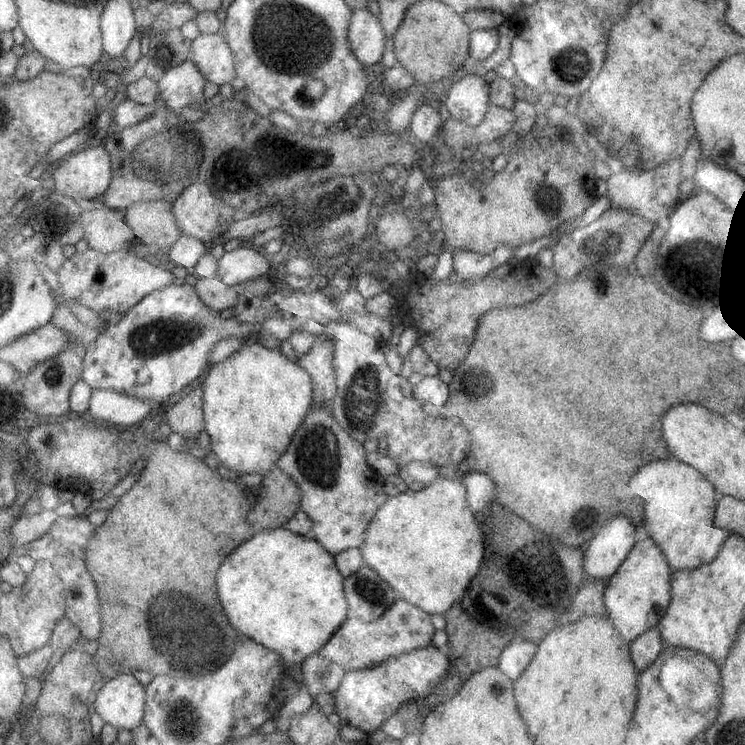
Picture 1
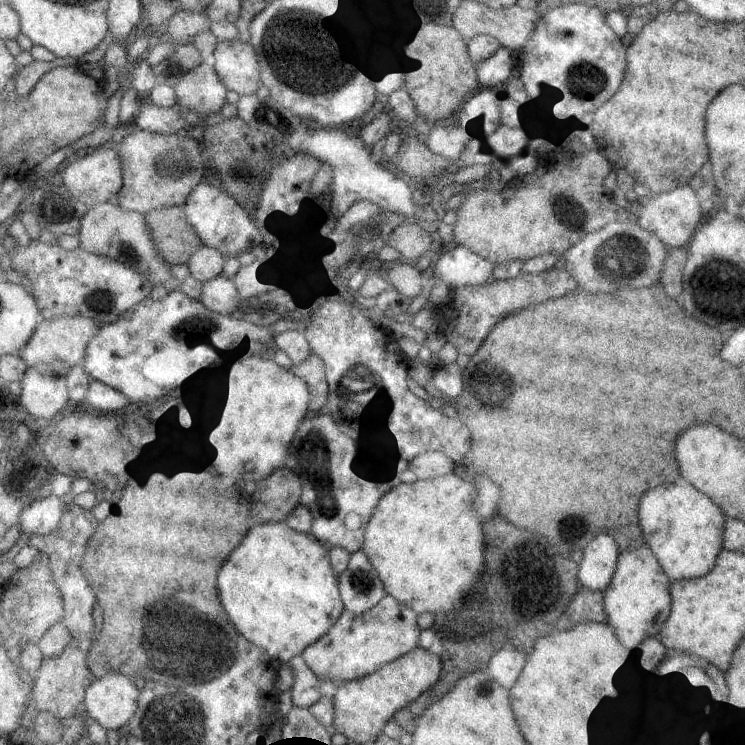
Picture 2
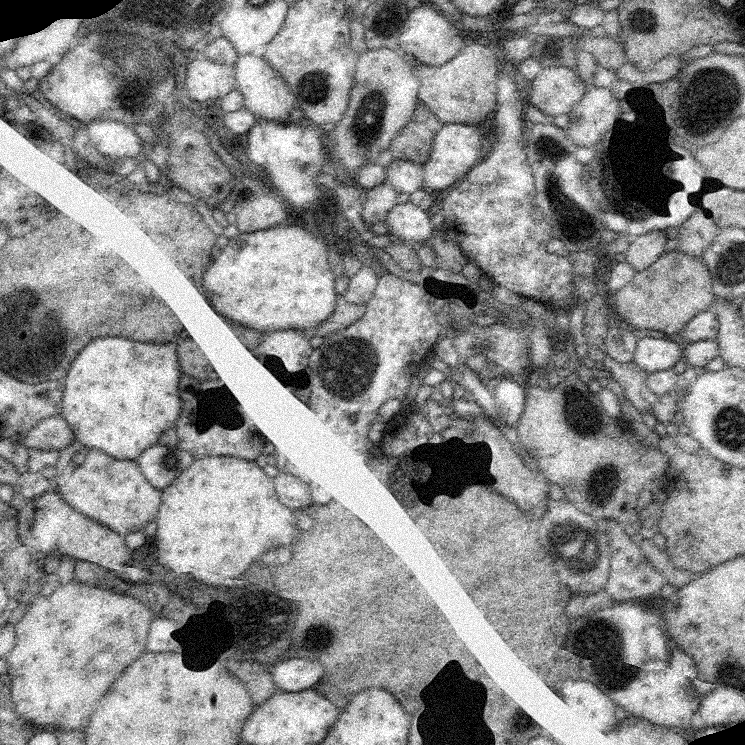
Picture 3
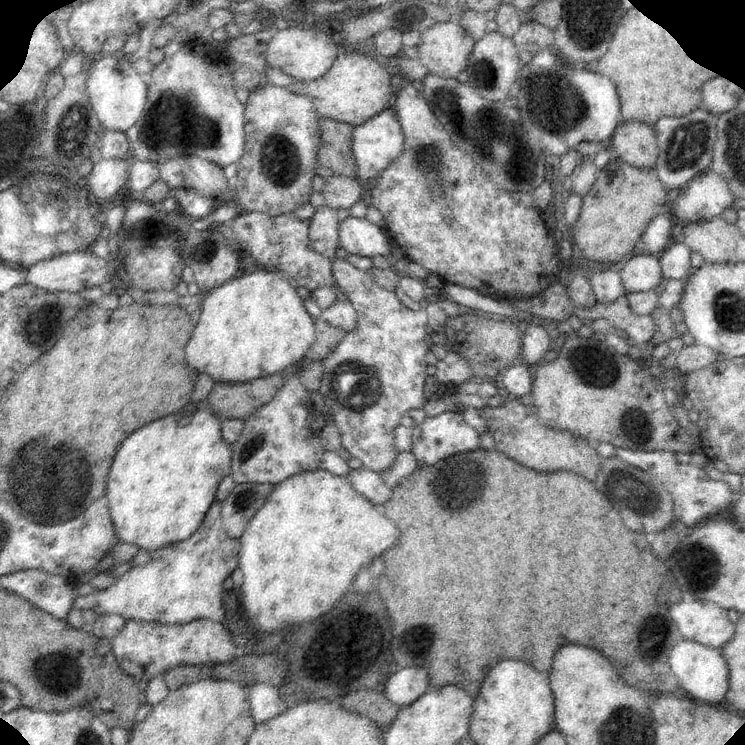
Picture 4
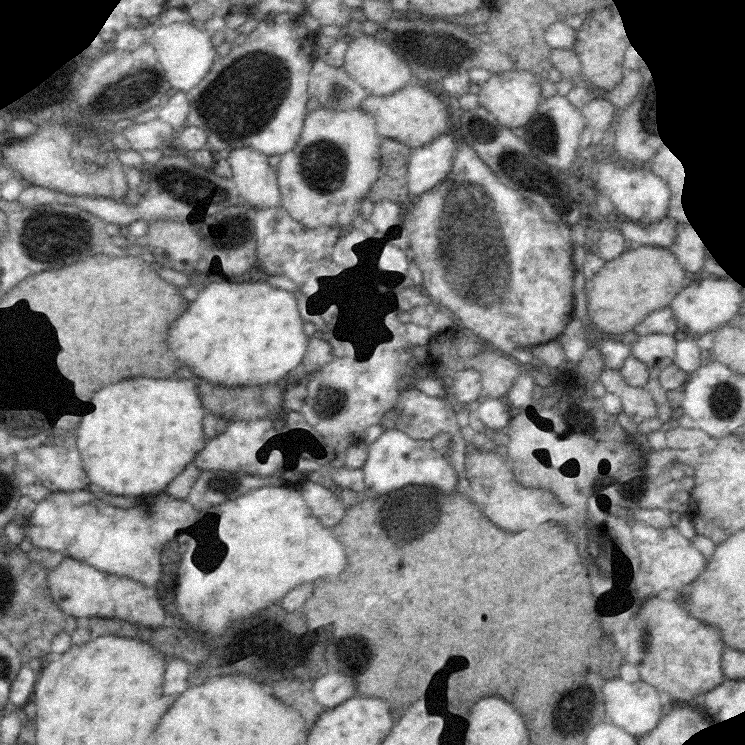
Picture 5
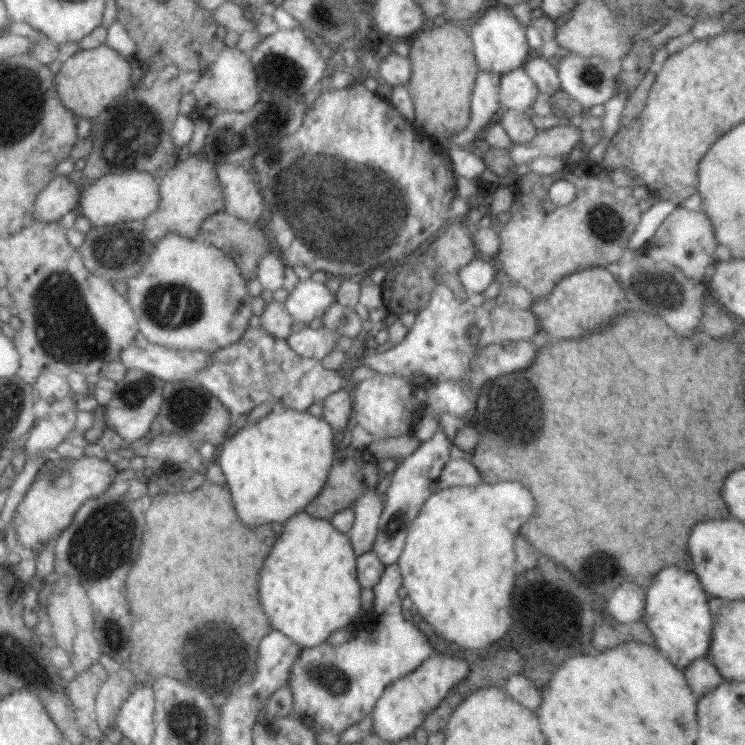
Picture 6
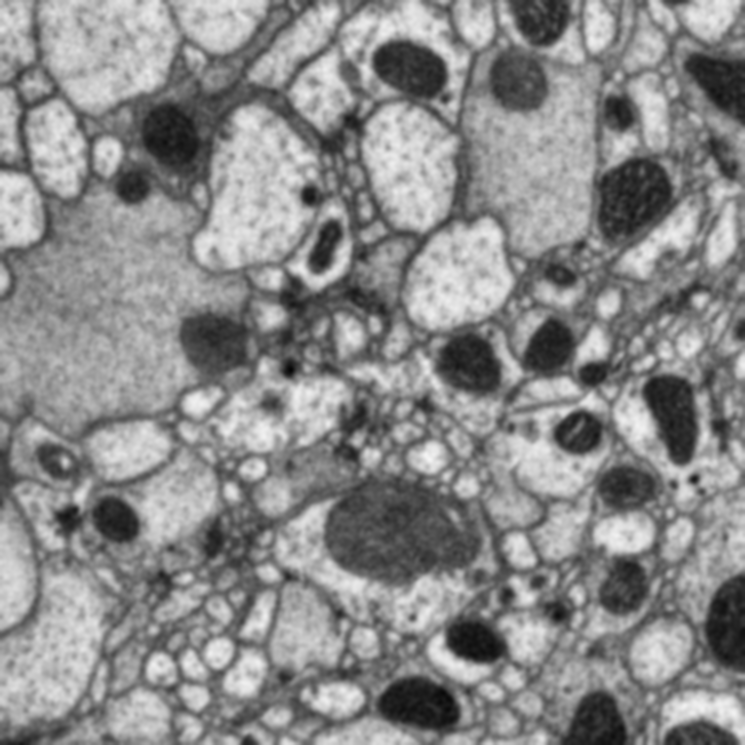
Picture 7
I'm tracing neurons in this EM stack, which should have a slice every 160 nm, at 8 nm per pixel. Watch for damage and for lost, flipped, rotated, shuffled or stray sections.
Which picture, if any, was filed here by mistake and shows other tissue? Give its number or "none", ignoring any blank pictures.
none

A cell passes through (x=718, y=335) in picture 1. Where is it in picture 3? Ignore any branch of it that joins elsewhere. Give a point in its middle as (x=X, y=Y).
(x=594, y=712)

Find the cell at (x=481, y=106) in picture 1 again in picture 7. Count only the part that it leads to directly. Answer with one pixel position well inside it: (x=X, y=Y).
(x=217, y=652)

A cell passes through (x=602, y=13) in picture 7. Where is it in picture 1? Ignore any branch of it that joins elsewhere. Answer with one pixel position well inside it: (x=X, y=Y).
(x=120, y=701)

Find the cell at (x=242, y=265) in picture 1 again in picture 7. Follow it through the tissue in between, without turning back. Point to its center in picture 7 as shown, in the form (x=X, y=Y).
(x=428, y=456)

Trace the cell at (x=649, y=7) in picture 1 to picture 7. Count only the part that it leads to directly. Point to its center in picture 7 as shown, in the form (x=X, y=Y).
(x=37, y=674)

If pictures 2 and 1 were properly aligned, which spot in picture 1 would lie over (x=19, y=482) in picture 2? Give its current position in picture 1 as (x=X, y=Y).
(x=24, y=491)

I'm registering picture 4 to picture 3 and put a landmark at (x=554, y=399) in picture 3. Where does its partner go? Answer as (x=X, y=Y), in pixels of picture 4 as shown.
(x=558, y=357)

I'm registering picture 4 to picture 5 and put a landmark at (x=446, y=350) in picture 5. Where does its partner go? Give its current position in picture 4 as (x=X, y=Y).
(x=454, y=334)

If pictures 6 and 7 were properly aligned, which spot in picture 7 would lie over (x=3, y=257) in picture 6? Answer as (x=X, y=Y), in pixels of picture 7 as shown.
(x=739, y=482)

